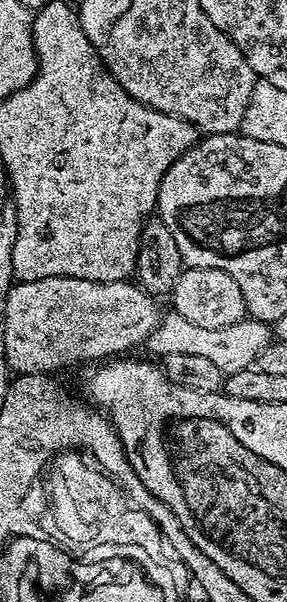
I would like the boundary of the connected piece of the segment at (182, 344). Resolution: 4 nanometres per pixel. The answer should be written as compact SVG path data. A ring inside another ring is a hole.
M168 313L148 334L146 347L149 347L157 357L172 353L190 353L195 356L203 356L209 361L214 361L214 364L218 365L218 369L223 373L227 373L253 366L256 358L262 353L262 349L266 349L269 341L269 324L262 322L261 319L246 317L234 325L226 325L222 329L201 329L199 325L186 321L186 317Z

